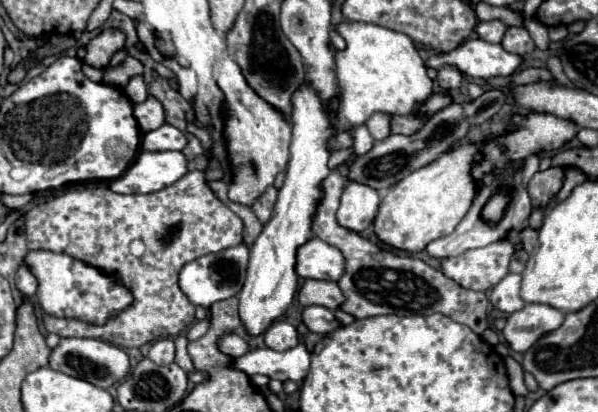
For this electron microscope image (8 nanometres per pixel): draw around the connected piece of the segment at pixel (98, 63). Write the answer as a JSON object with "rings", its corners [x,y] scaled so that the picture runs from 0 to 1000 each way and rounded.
{"rings":[[[176,68],[145,107],[142,150],[159,165],[176,165],[186,136],[209,112],[209,78],[199,68]]]}

